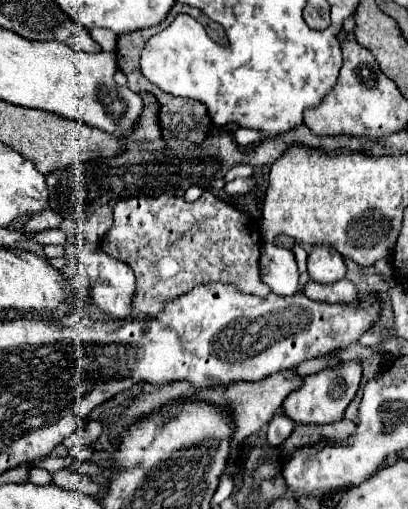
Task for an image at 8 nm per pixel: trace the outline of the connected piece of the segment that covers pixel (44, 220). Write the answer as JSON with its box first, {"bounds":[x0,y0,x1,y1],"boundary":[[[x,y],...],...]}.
{"bounds":[22,210,62,236],"boundary":[[[44,210],[44,212],[32,216],[30,222],[26,222],[26,224],[22,226],[22,230],[24,230],[26,234],[34,236],[34,234],[40,234],[40,232],[58,228],[60,222],[62,222],[62,220],[60,220],[60,216],[58,216],[56,212],[52,212],[52,210]]]}

